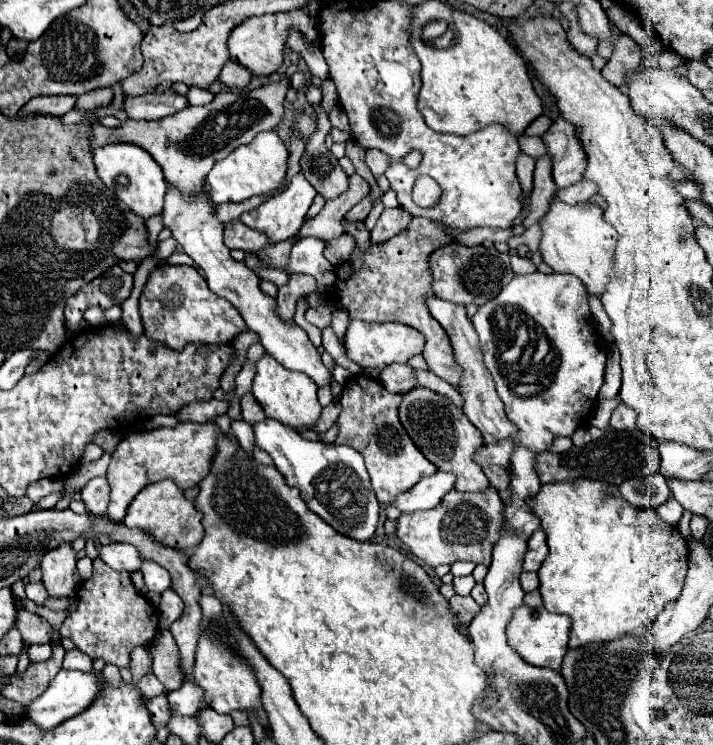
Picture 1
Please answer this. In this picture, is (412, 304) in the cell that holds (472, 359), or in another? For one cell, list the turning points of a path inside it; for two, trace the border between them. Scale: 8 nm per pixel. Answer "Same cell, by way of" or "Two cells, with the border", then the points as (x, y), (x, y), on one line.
Two cells, with the border (429, 293), (423, 297), (423, 303), (426, 303), (427, 311), (430, 311), (430, 314), (447, 332), (452, 343), (456, 362), (463, 368), (462, 376)

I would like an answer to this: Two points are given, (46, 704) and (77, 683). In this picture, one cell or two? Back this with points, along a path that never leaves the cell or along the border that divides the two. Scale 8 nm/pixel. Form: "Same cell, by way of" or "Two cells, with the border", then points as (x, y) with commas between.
Same cell, by way of (64, 695)

